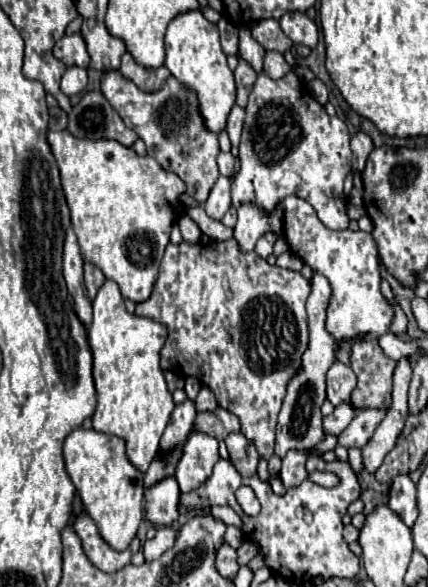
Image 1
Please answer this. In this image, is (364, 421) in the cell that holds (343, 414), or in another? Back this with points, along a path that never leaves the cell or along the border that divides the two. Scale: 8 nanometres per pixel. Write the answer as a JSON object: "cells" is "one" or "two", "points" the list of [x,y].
{"cells":"two","points":[[338,436],[350,425],[352,419],[358,414],[358,410]]}

